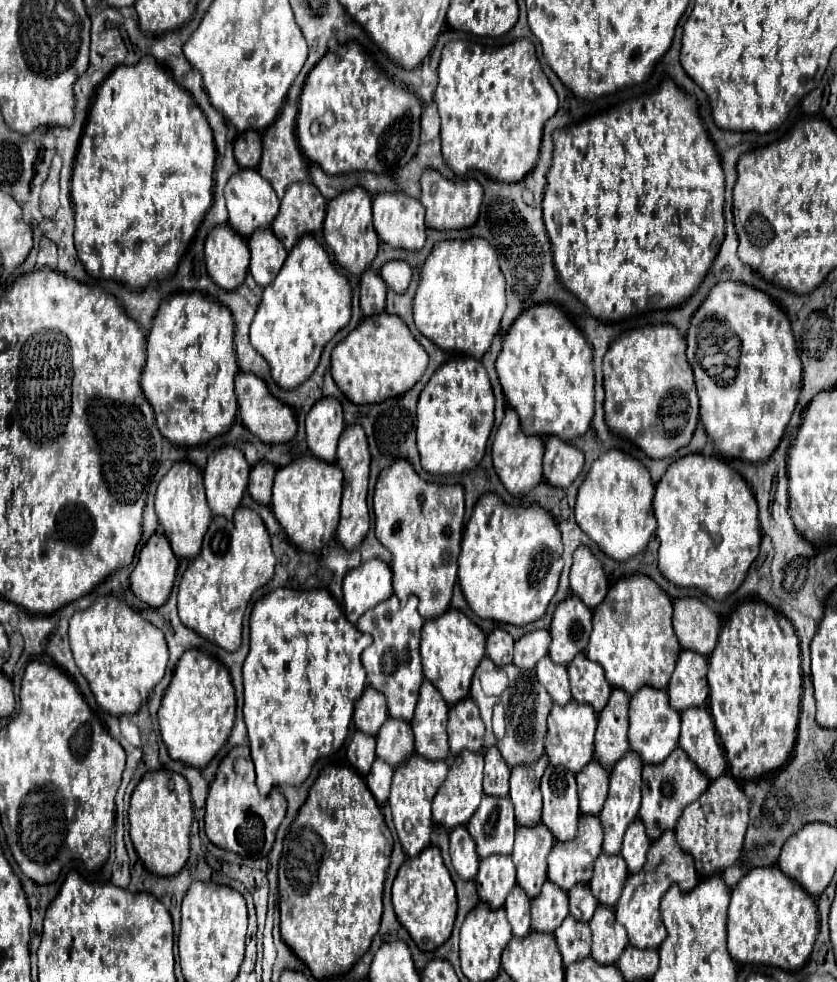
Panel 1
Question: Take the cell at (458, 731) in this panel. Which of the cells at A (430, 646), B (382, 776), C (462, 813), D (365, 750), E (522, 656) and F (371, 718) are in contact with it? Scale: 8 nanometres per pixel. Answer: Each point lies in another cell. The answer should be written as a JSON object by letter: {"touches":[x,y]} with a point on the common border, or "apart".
{"A":{"touches":[459,700]},"B":"apart","C":{"touches":[468,750]},"D":"apart","E":"apart","F":"apart"}

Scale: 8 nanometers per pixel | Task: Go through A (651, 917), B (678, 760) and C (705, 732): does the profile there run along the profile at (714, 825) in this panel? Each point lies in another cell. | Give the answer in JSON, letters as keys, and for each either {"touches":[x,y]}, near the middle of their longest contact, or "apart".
{"A":{"touches":[687,851]},"B":{"touches":[691,802]},"C":{"touches":[719,776]}}

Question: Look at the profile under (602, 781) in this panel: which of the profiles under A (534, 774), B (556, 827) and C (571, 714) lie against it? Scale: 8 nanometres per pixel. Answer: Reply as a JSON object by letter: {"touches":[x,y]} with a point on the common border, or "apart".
{"A":"apart","B":{"touches":[577,794]},"C":{"touches":[584,765]}}

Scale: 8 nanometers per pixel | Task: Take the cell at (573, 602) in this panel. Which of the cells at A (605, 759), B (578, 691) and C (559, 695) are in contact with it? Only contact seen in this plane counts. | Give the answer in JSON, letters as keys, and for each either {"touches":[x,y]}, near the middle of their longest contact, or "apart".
{"A":"apart","B":{"touches":[574,657]},"C":{"touches":[556,662]}}

